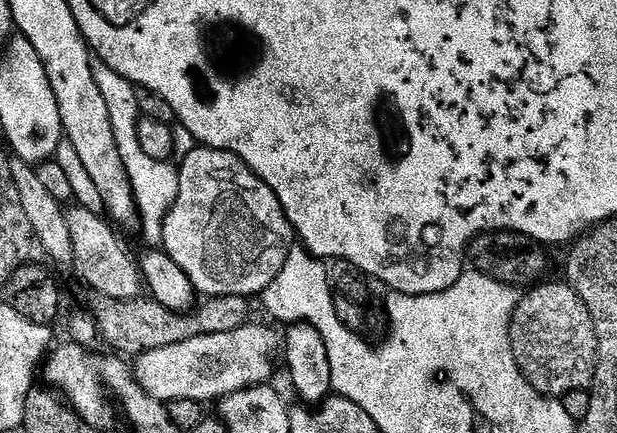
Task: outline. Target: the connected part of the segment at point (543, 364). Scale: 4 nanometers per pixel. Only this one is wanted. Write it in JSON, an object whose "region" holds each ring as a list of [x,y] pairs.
{"region":[[[539,283],[519,296],[518,306],[510,320],[510,342],[516,363],[528,383],[532,383],[534,390],[543,393],[545,397],[562,399],[565,398],[565,393],[570,393],[573,389],[586,391],[594,384],[594,369],[598,365],[598,336],[592,315],[578,292],[566,283],[546,284]]]}

